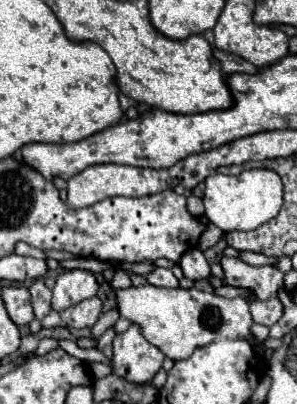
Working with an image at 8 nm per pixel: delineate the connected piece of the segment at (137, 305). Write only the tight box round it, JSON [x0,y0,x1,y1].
[116,284,252,360]

